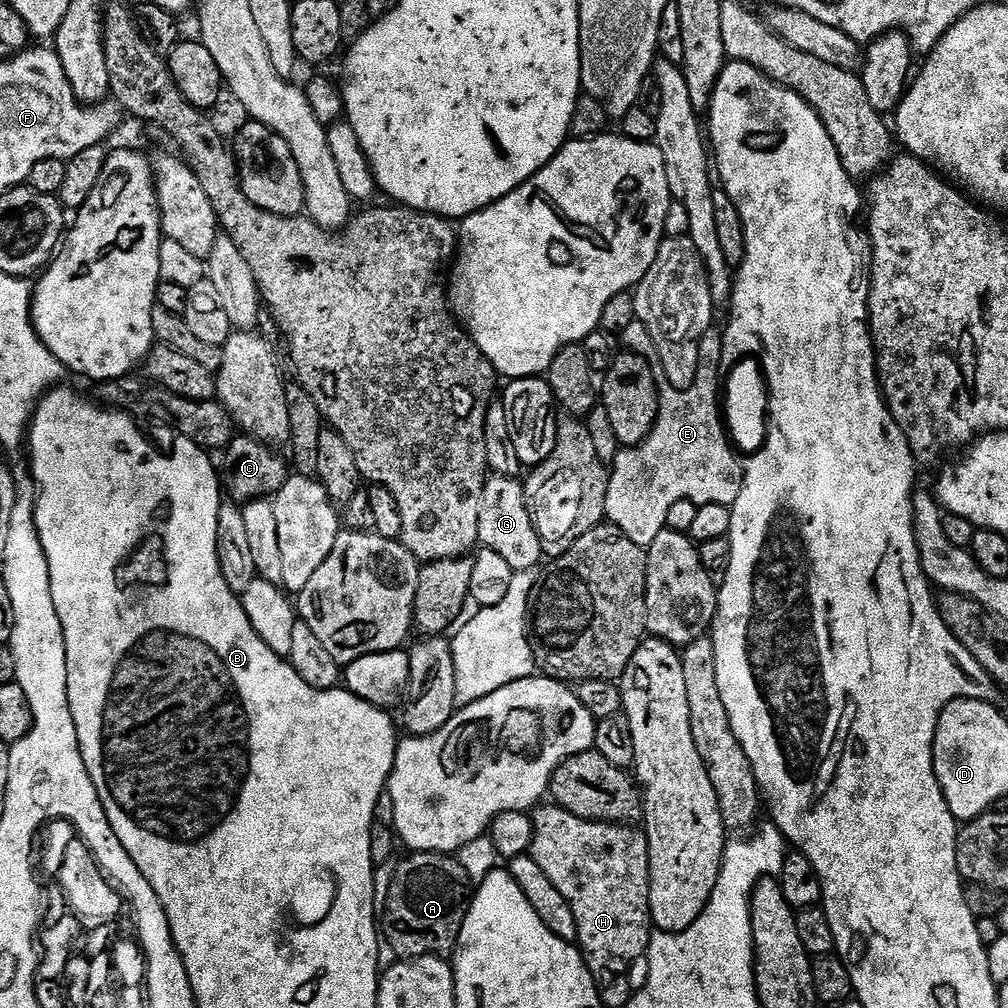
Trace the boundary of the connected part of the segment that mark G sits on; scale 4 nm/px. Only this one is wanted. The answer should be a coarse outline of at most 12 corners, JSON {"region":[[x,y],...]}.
{"region":[[484,481],[479,543],[513,573],[544,556],[524,485]]}

